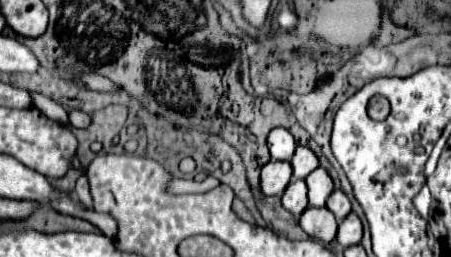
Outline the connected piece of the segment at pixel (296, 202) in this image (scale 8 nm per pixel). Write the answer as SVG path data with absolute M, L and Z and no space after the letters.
M291 181L281 197L283 207L293 215L299 217L307 209L307 187L305 181Z

